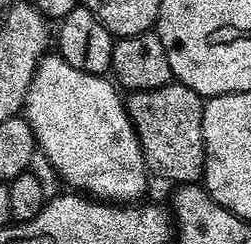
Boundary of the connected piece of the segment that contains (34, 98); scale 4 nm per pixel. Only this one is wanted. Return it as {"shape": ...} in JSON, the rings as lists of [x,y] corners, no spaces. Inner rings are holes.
{"shape":[[[48,52],[44,54],[43,59],[39,61],[37,68],[33,72],[32,85],[27,89],[27,99],[23,101],[22,113],[25,115],[27,123],[31,125],[31,131],[35,133],[36,147],[41,151],[41,154],[44,154],[51,161],[52,168],[71,185],[68,187],[74,188],[76,191],[82,192],[92,199],[102,200],[108,204],[131,204],[138,199],[135,197],[141,195],[146,190],[149,171],[145,164],[145,156],[141,152],[141,144],[135,131],[135,125],[133,125],[131,118],[127,115],[124,99],[121,97],[116,83],[111,80],[106,82],[107,80],[104,75],[81,72],[77,68],[73,68],[58,52]]]}

